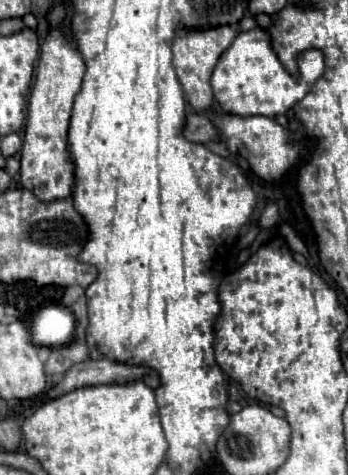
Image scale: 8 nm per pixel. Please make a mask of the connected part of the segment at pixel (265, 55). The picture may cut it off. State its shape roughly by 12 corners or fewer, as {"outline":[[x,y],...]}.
{"outline":[[262,29],[240,31],[212,75],[226,113],[284,115],[324,73],[324,53],[292,75]]}

